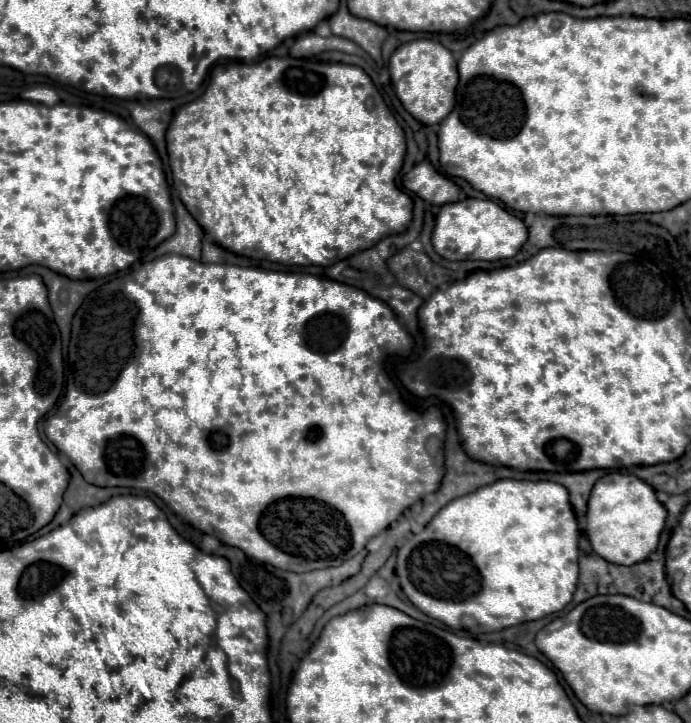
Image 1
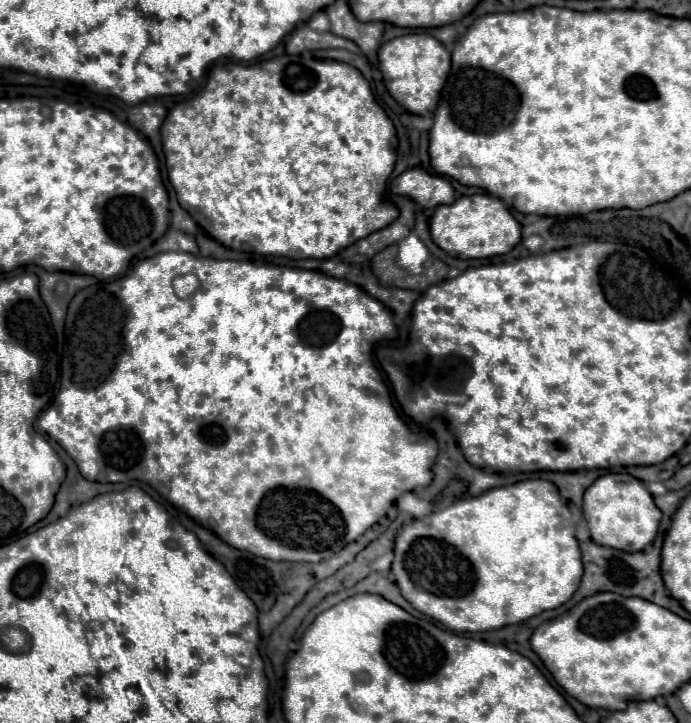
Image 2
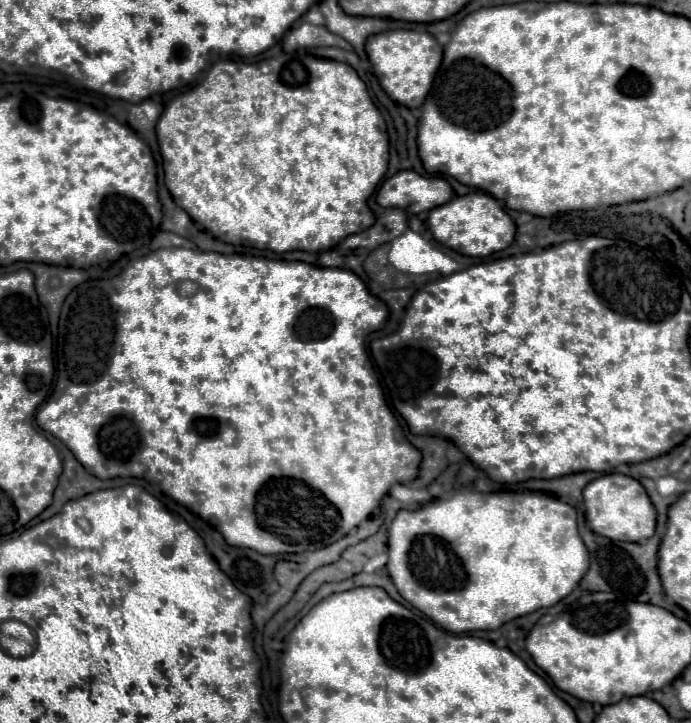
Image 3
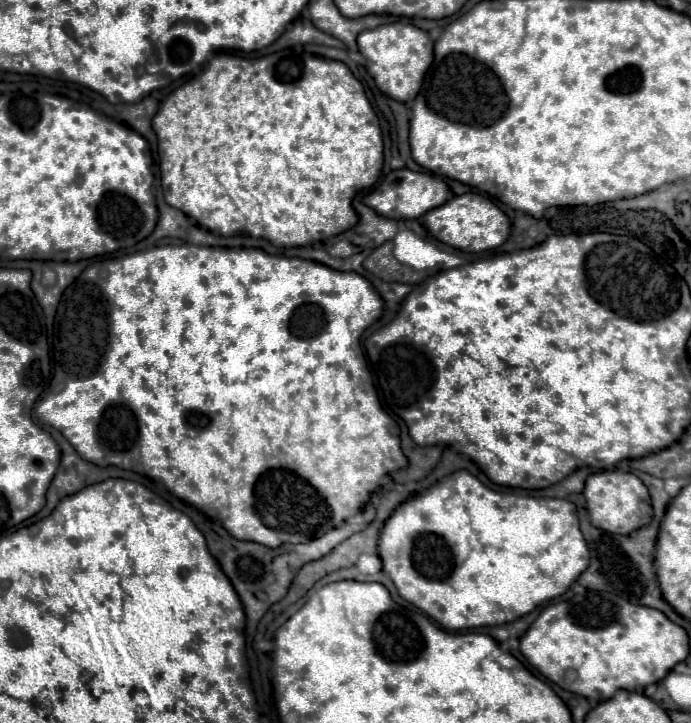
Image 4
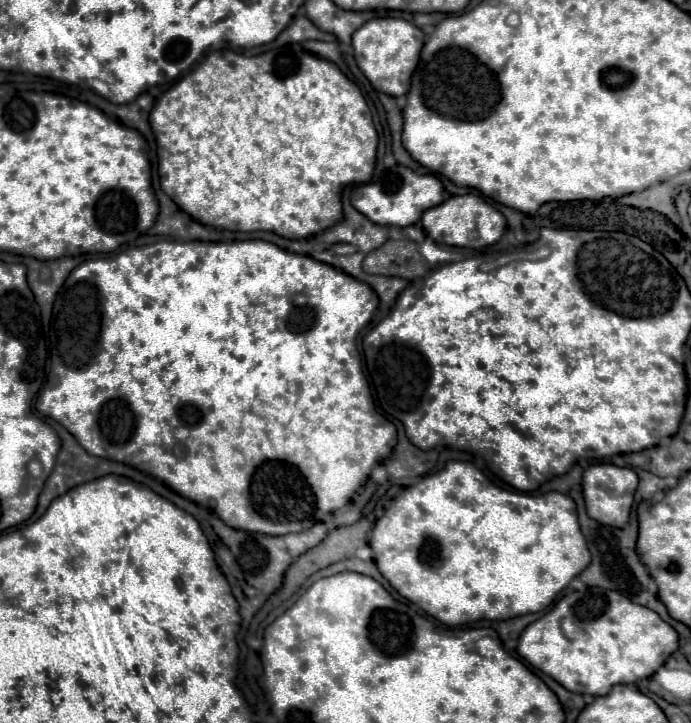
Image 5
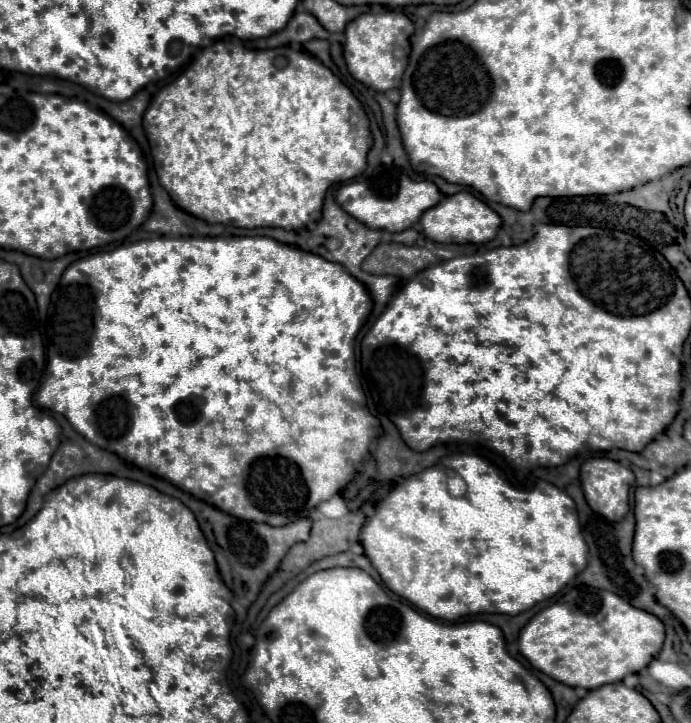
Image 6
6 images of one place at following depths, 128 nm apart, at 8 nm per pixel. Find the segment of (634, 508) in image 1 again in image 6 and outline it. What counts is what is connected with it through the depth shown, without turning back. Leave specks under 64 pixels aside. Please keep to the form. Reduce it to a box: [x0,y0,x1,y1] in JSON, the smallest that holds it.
[580,458,634,522]

